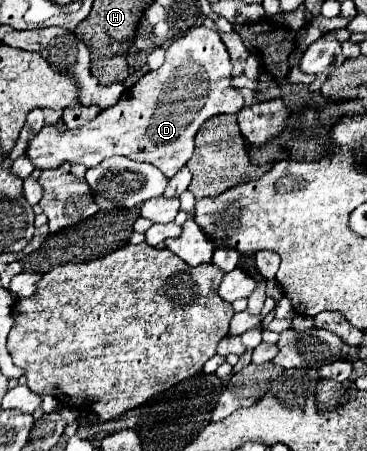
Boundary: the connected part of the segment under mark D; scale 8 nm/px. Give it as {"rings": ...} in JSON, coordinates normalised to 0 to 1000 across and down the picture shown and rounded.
{"rings":[[[556,55],[529,60],[512,78],[485,82],[469,91],[469,100],[452,109],[452,135],[436,153],[409,157],[392,166],[360,197],[343,197],[332,220],[311,233],[278,246],[256,268],[240,277],[223,277],[196,290],[153,290],[153,282],[125,277],[76,326],[76,348],[87,353],[98,375],[158,375],[174,357],[185,361],[229,361],[234,370],[267,366],[283,348],[300,344],[338,344],[365,357],[392,357],[425,366],[458,397],[485,384],[496,366],[523,348],[529,339],[529,299],[545,286],[545,277],[599,251],[649,251],[665,242],[665,215],[649,206],[649,197],[627,184],[632,175],[632,135],[627,122],[599,86],[599,73],[589,64],[567,64]]]}

